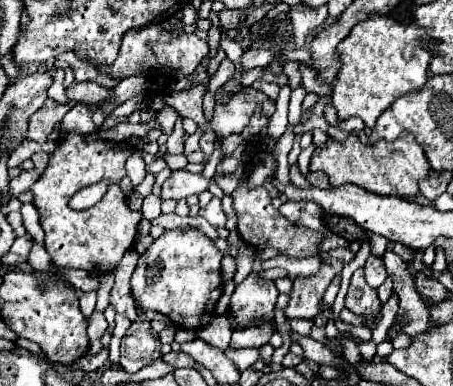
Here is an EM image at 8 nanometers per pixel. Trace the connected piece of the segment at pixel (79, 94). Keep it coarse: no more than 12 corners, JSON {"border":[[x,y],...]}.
{"border":[[96,82],[66,86],[70,106],[76,102],[100,104],[110,90]]}

